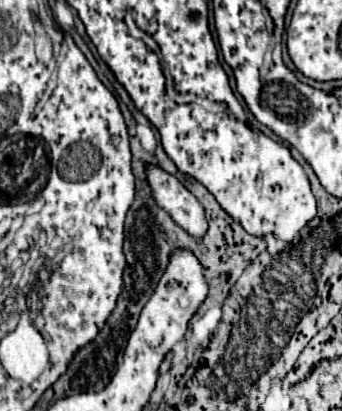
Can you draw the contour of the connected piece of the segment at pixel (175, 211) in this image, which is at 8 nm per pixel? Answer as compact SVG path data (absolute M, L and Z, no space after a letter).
M146 164L144 170L156 204L160 204L160 208L164 208L172 216L172 220L188 234L196 238L204 236L208 222L198 198L190 190L186 190L172 174L164 172L158 164Z

